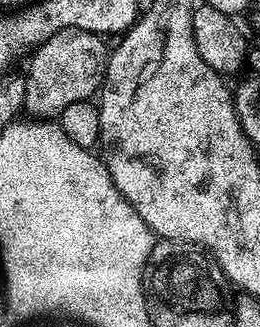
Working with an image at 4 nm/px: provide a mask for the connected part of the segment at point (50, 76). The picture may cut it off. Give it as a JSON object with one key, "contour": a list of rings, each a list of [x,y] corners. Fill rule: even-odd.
{"contour":[[[66,27],[38,46],[25,73],[25,111],[36,118],[54,118],[73,102],[91,99],[106,75],[108,48],[97,33]]]}

